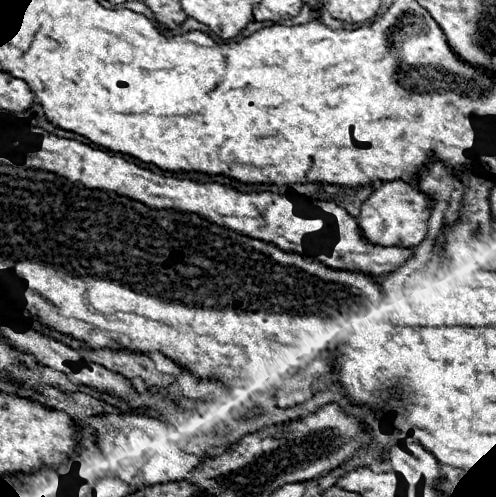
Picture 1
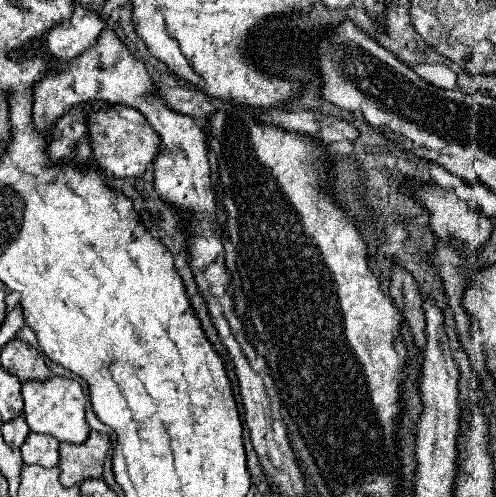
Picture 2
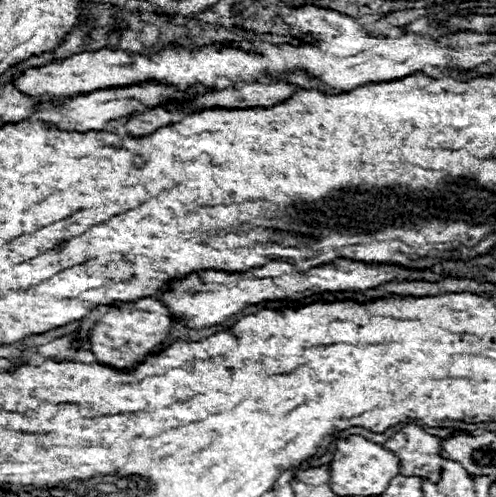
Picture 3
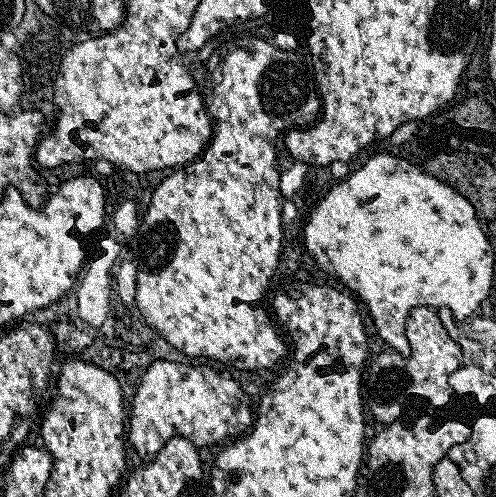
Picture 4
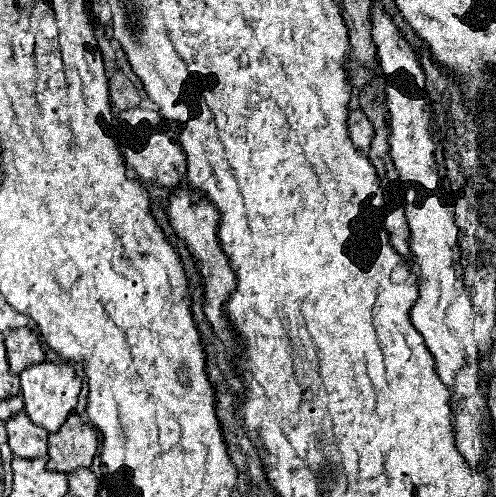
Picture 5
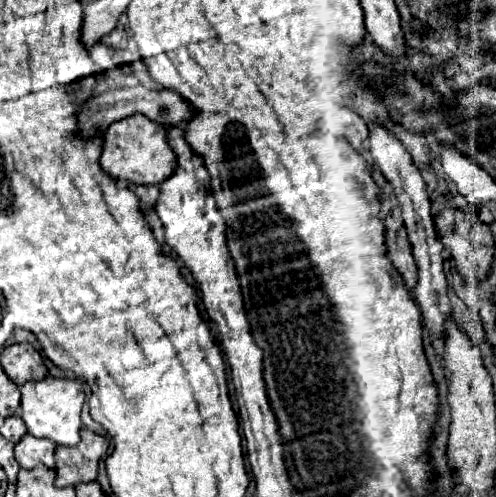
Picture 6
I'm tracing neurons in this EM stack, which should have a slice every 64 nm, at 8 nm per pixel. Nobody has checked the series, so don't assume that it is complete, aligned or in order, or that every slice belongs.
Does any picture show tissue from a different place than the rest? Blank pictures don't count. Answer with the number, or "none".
4

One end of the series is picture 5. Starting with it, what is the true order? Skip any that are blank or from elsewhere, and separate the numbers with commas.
5, 3, 6, 1, 2

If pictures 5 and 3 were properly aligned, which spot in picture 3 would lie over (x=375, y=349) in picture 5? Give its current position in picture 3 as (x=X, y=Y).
(x=367, y=139)

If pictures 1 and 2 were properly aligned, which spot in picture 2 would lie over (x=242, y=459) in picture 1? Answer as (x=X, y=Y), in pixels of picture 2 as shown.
(x=431, y=137)

